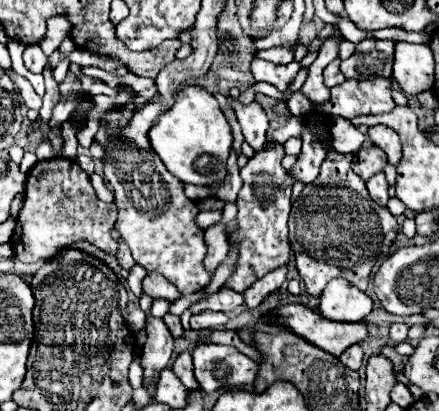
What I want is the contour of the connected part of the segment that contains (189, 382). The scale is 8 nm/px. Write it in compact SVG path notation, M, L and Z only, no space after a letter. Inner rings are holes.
M186 351L182 355L178 355L178 359L174 361L172 365L172 371L176 373L176 377L190 389L190 391L196 391L200 389L198 387L198 381L194 377L194 365L192 365L192 355Z

